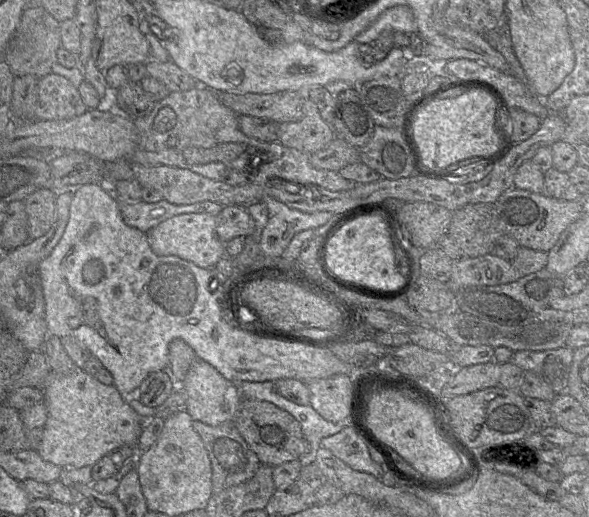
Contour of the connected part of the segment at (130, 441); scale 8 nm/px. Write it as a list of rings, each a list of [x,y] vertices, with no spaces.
[[[81,369],[69,374],[50,371],[44,390],[47,421],[37,448],[47,462],[63,469],[93,466],[122,446],[134,446],[143,428],[143,420],[114,385],[104,385]]]

